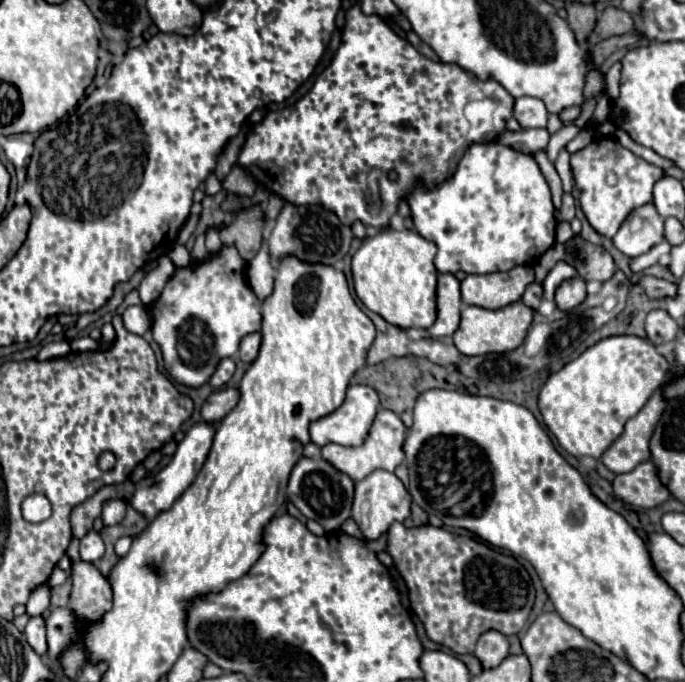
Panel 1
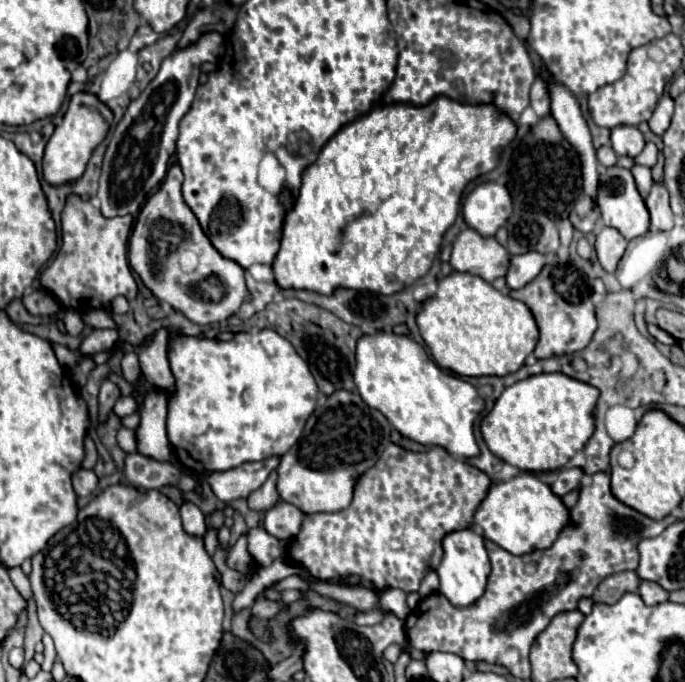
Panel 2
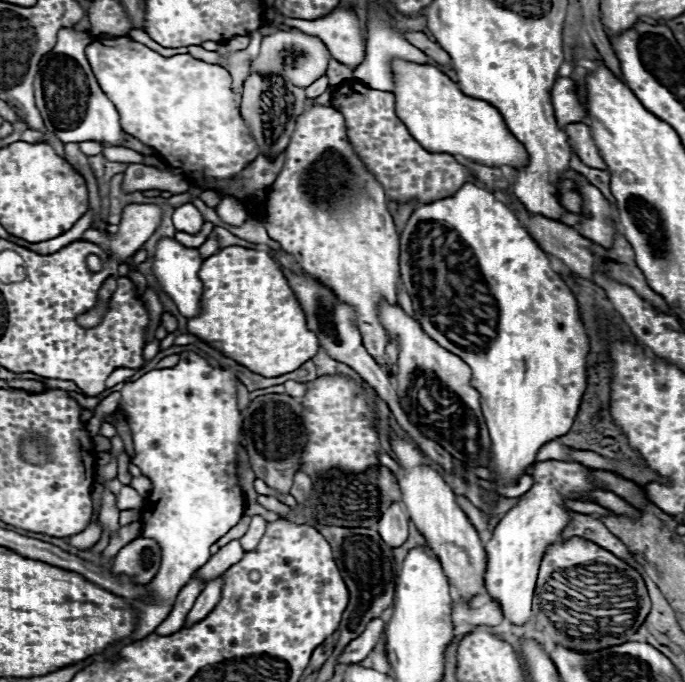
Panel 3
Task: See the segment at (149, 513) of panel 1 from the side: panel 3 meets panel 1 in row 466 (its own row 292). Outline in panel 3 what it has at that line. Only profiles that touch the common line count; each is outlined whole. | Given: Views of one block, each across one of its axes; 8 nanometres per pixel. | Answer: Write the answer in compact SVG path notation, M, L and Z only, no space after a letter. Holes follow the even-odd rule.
M176 238L158 240L152 272L154 272L156 280L160 282L162 290L172 298L172 302L176 304L180 314L186 318L192 318L200 312L200 294L202 294L202 282L198 278L200 264L202 264L202 256L200 256L198 248L188 248L188 246L180 244Z

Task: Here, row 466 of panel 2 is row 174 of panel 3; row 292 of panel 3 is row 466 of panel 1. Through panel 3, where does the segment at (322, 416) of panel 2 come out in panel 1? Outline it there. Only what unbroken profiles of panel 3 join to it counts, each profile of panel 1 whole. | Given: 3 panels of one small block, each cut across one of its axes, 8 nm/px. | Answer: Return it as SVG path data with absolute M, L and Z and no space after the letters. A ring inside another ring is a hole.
M378 410L376 418L374 418L374 424L370 428L370 434L364 440L364 444L360 444L356 448L326 444L322 448L322 458L328 460L330 464L334 464L340 472L348 474L354 482L358 482L358 480L366 478L370 472L378 470L378 468L394 472L394 468L404 460L404 436L406 436L406 426L400 420L400 416L390 412L390 410Z

